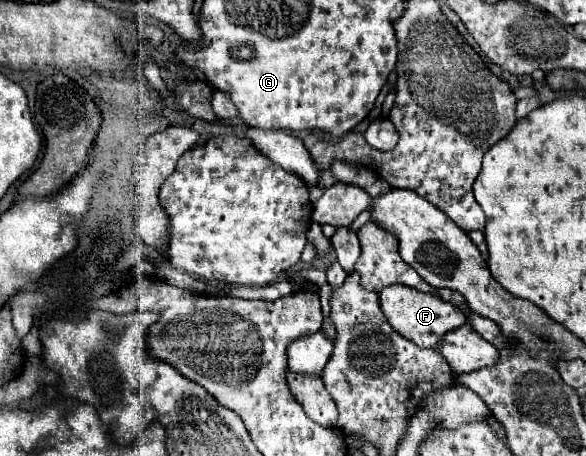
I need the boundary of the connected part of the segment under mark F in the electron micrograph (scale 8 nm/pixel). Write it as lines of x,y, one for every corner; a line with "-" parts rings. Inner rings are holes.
393,284
381,290
381,310
385,312
389,324
407,340
415,342
421,348
439,348
443,336
449,330
455,330
467,322
467,316
451,302
445,302
435,292
421,292
411,286

